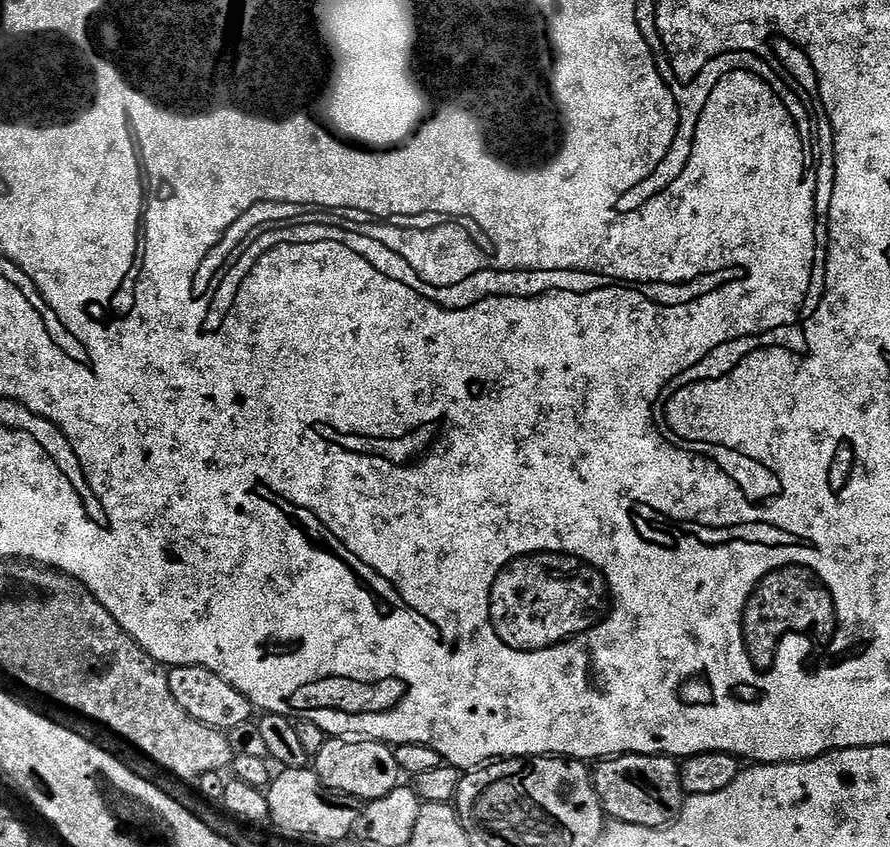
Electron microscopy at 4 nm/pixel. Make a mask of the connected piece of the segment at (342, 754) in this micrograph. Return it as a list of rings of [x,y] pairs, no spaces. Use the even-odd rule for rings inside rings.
[[[329,738],[322,746],[322,750],[318,750],[318,754],[314,757],[314,771],[318,774],[320,781],[328,787],[329,792],[341,792],[352,796],[357,802],[382,798],[398,787],[402,780],[395,751],[383,740],[367,738]]]

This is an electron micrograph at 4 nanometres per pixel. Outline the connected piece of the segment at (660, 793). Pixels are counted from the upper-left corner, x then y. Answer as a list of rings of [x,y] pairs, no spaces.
[[[609,756],[591,769],[592,785],[604,807],[605,817],[634,826],[664,828],[680,816],[686,793],[679,763],[670,756]]]

